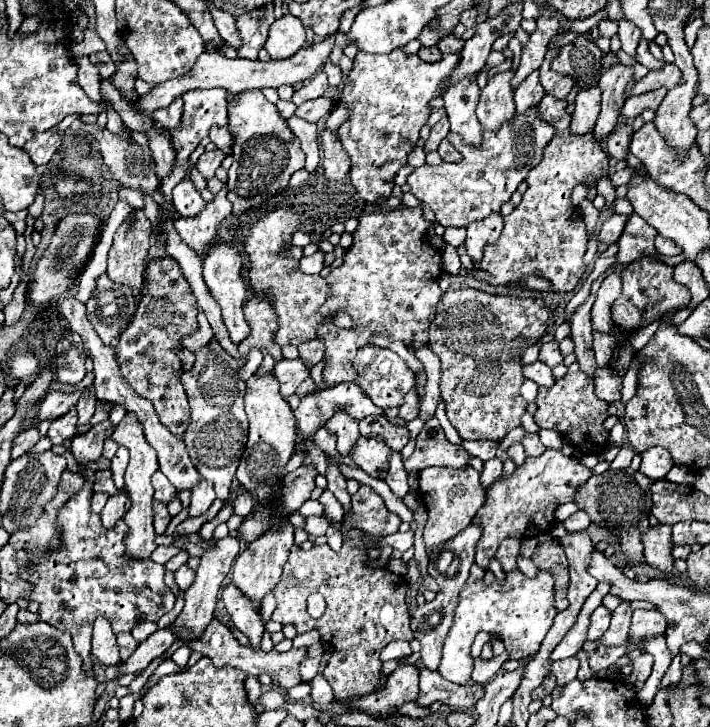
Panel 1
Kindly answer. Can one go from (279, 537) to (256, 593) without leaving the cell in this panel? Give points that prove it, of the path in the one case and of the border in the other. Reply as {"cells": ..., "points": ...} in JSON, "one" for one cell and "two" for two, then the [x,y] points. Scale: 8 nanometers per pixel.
{"cells":"one","points":[[266,564]]}

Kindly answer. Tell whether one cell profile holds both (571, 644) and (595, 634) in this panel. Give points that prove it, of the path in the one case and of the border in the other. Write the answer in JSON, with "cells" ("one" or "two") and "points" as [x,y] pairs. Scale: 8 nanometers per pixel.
{"cells":"two","points":[[588,639],[588,629],[590,626],[591,614],[595,611],[595,608],[598,608],[602,604]]}

